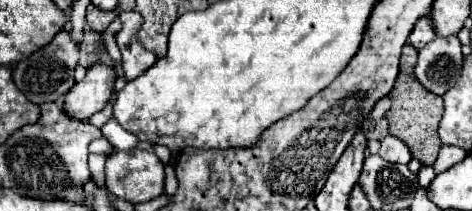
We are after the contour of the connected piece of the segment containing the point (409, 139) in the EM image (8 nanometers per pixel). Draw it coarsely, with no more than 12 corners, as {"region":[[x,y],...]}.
{"region":[[402,49],[386,113],[390,135],[434,165],[442,97],[414,77],[418,51]]}

